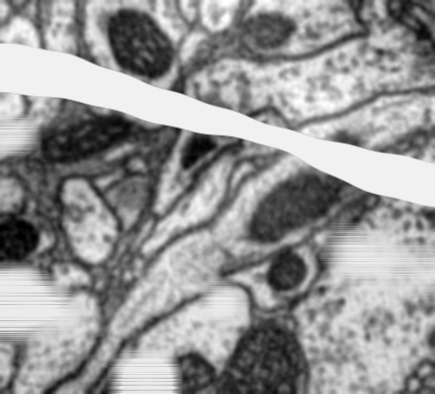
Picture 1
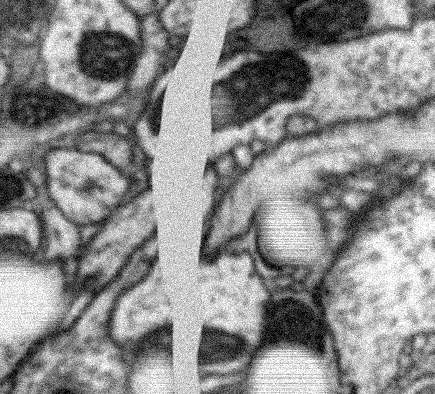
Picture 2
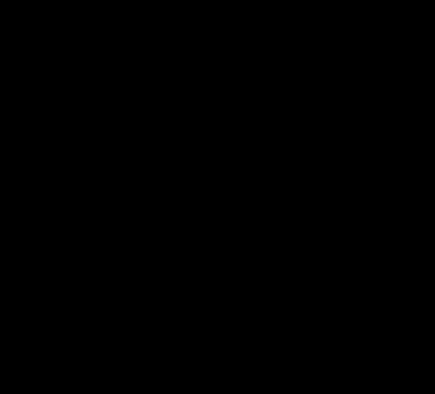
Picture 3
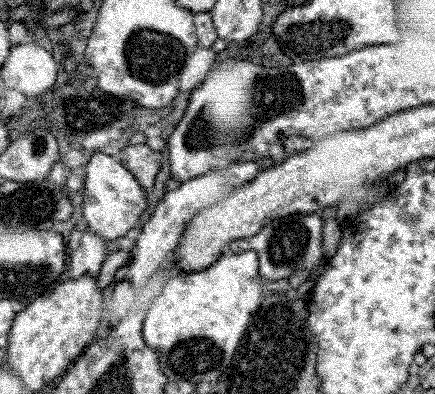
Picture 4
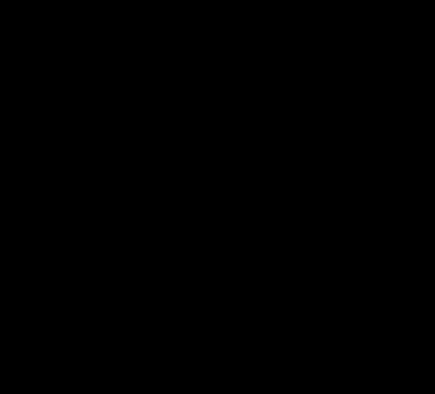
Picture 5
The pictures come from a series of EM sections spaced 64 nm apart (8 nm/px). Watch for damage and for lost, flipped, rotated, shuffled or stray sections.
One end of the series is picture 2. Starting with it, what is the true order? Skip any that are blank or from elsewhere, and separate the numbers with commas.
2, 4, 1

